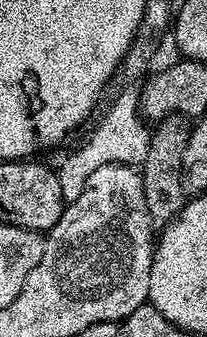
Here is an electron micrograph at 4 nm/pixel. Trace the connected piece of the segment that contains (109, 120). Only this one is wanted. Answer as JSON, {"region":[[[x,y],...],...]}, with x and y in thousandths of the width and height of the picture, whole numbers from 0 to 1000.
{"region":[[[623,258],[623,267],[570,282],[527,329],[493,347],[488,368],[435,401],[435,421],[362,445],[353,460],[280,493],[275,528],[324,602],[357,596],[396,576],[420,531],[488,496],[531,487],[671,496],[705,478],[729,389],[676,332],[676,279],[633,264],[643,261]]]}

